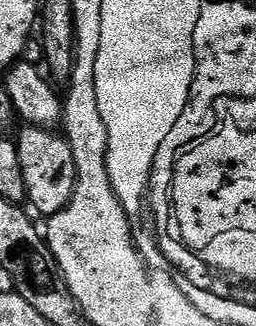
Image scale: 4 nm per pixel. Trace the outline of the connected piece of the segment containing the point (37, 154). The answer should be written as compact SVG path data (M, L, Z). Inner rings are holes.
M27 127L24 130L24 133L17 137L17 144L21 155L21 171L25 174L27 201L36 214L59 213L74 198L75 180L79 177L79 167L71 142L66 136L59 134L58 137L55 129Z

